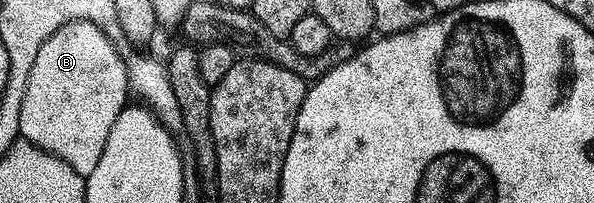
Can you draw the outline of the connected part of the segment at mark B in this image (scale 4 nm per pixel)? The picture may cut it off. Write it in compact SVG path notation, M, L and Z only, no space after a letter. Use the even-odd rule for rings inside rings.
M71 21L58 27L58 31L38 47L38 56L34 58L34 67L30 67L26 83L26 99L22 99L20 136L42 151L62 159L62 163L86 179L90 171L94 171L98 159L102 159L110 127L114 127L114 119L118 119L129 97L126 67L114 43L94 23Z

